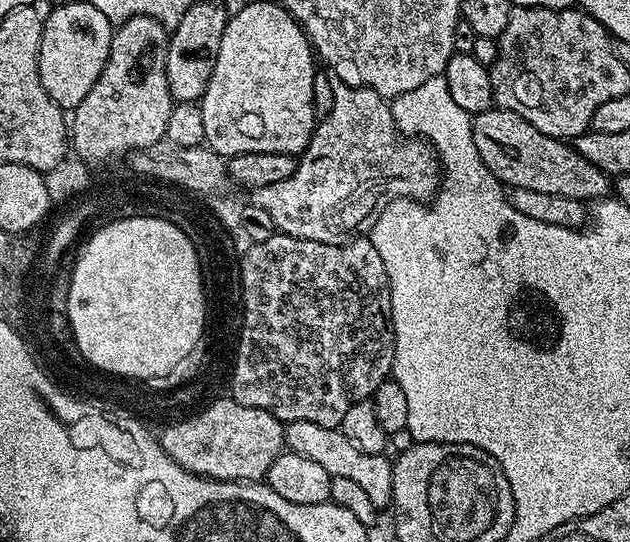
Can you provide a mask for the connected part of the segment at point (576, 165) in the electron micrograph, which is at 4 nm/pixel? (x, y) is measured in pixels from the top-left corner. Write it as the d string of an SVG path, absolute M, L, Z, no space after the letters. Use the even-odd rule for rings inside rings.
M495 107L483 113L473 114L472 143L476 143L476 151L480 151L480 159L484 159L484 167L488 167L491 175L498 178L503 186L528 191L544 191L547 195L564 195L564 199L576 199L587 203L593 203L597 197L605 198L607 196L605 193L611 192L612 181L606 172L588 163L584 155L574 150L573 144L536 131L536 127L532 127L528 119L516 115L516 111Z

